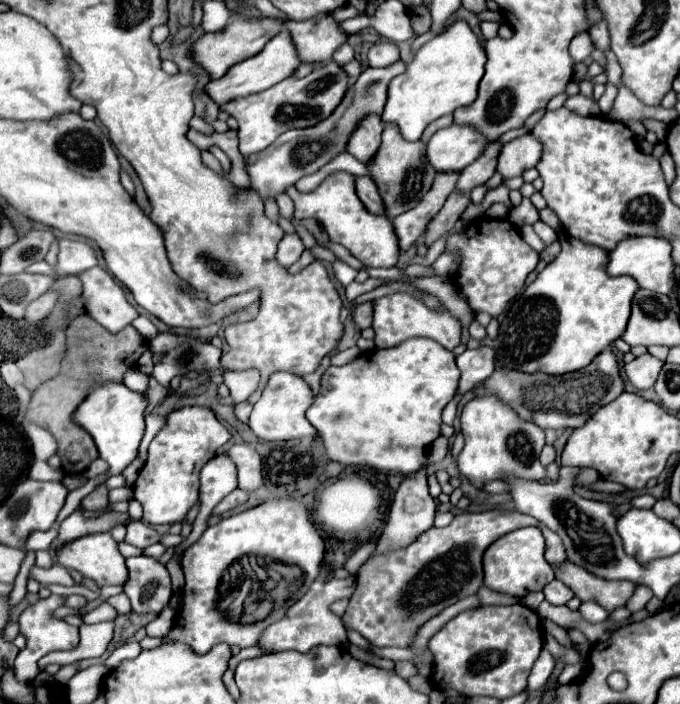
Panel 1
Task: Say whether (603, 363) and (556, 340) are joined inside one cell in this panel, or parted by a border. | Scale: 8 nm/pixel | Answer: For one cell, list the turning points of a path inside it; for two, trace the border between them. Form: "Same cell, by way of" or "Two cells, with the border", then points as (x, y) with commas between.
Two cells, with the border (511, 370), (528, 374), (566, 375), (570, 372), (581, 371), (584, 366), (591, 364), (592, 360), (600, 352), (603, 352), (607, 347), (611, 347)

